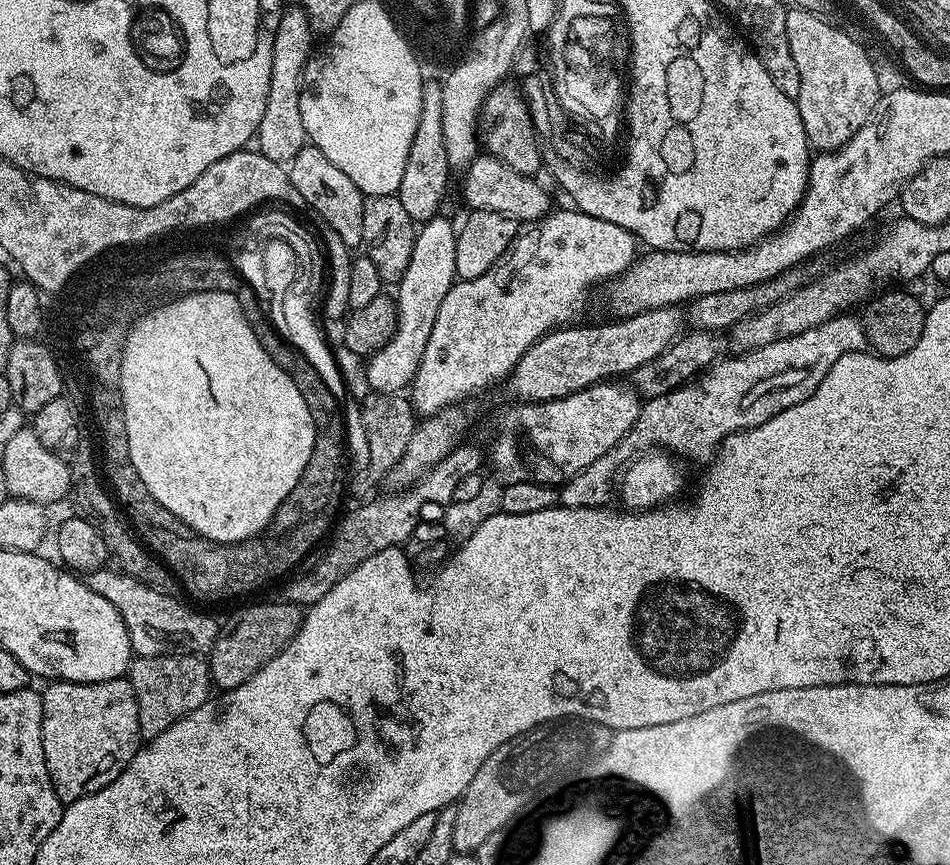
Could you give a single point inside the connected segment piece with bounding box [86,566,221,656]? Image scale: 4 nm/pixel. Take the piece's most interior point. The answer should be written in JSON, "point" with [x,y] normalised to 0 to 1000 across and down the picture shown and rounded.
{"point":[162,718]}

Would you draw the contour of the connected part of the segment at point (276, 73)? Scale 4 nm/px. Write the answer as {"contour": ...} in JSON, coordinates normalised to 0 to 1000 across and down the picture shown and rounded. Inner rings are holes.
{"contour":[[[314,5],[305,8],[302,6],[296,13],[294,29],[288,39],[284,104],[280,109],[280,127],[276,132],[276,141],[267,158],[268,165],[274,165],[271,166],[273,176],[285,185],[306,187],[322,170],[324,156],[318,146],[316,104],[321,94],[320,79],[331,60],[328,45],[331,38],[324,16]]]}

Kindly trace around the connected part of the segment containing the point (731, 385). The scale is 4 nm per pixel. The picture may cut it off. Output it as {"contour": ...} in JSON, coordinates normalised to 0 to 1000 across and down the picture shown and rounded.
{"contour":[[[881,368],[865,377],[857,377],[857,382],[848,382],[836,391],[823,391],[819,395],[811,395],[811,400],[802,400],[793,407],[775,409],[772,416],[759,415],[740,432],[734,434],[727,442],[711,449],[705,455],[697,455],[693,460],[681,464],[675,471],[667,492],[645,518],[638,520],[634,529],[621,534],[617,543],[604,548],[602,555],[595,555],[588,565],[589,583],[595,587],[635,587],[641,582],[644,569],[646,573],[646,556],[651,548],[671,531],[675,525],[687,520],[713,523],[724,532],[741,532],[753,524],[756,514],[773,499],[782,499],[815,483],[815,479],[823,479],[823,474],[832,474],[832,469],[840,469],[869,437],[874,423],[882,418],[892,407],[911,406],[909,376],[904,369]]]}

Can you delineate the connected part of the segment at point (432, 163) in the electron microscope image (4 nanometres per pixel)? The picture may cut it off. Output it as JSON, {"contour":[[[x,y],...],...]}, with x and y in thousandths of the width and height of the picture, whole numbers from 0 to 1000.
{"contour":[[[447,96],[444,109],[444,132],[440,136],[440,150],[436,150],[436,164],[427,183],[427,197],[423,197],[423,210],[419,223],[427,247],[435,257],[456,254],[464,244],[467,225],[472,222],[474,195],[469,183],[469,164],[465,156],[465,109],[463,97]]]}

